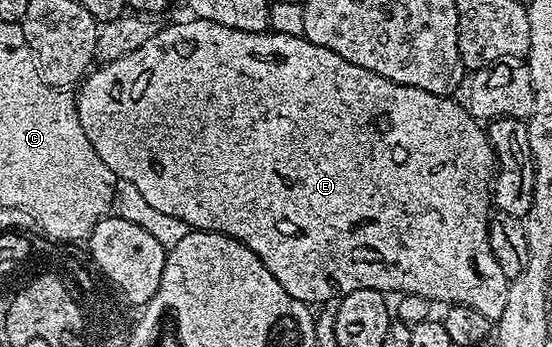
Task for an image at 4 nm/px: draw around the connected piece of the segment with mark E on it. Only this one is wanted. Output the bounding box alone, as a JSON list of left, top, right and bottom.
[75,20,510,323]

